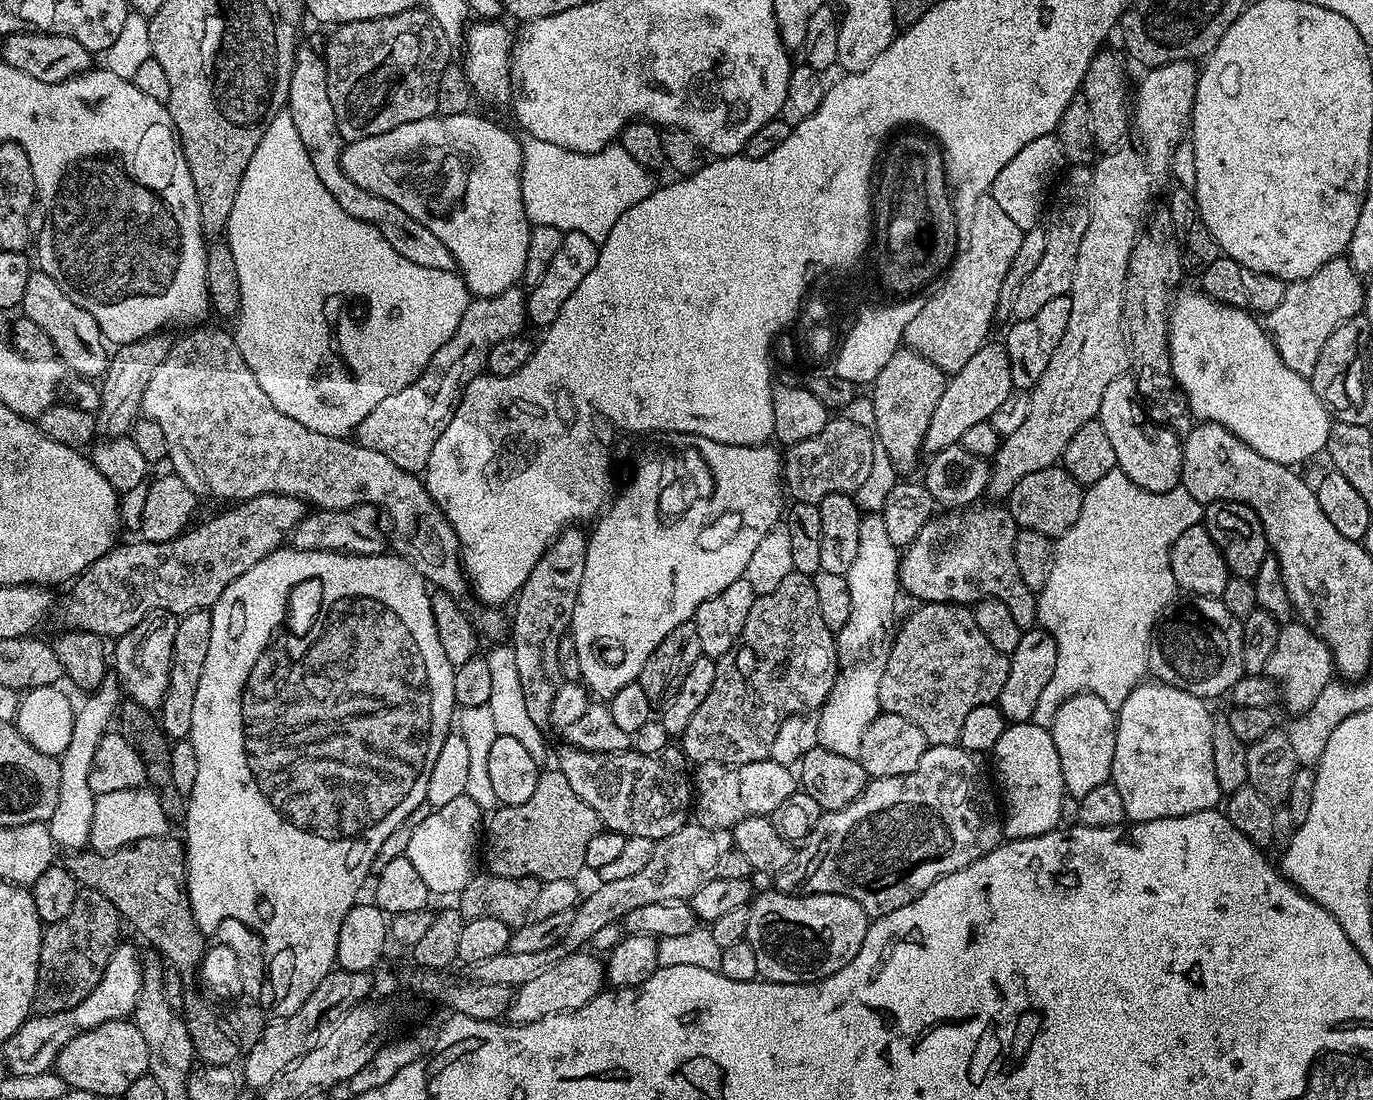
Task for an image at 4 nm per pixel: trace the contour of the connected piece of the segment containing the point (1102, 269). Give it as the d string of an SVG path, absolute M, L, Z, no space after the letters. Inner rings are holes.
M1179 60L1178 62L1170 62L1163 64L1157 68L1149 68L1143 73L1145 76L1141 78L1140 85L1134 88L1134 136L1136 132L1136 145L1133 148L1129 146L1121 146L1115 152L1101 155L1099 159L1091 165L1092 169L1092 185L1090 186L1090 226L1086 226L1086 234L1082 234L1082 242L1078 246L1078 258L1074 266L1074 282L1072 283L1072 291L1070 293L1072 301L1070 302L1070 322L1066 326L1066 334L1062 334L1062 342L1058 342L1058 350L1054 350L1054 358L1050 358L1050 366L1046 366L1046 370L1042 373L1042 378L1038 378L1038 382L1030 389L1030 415L1022 422L1022 426L1018 430L1014 430L1014 434L1003 437L1000 441L1000 448L996 451L994 459L991 461L990 467L992 477L988 480L987 495L1000 496L1007 498L1014 490L1014 486L1026 474L1034 474L1034 470L1042 470L1043 468L1053 467L1063 457L1066 450L1066 442L1070 442L1070 438L1074 438L1074 430L1078 430L1078 426L1082 426L1086 422L1097 419L1102 406L1102 393L1106 391L1106 386L1110 386L1110 382L1114 382L1116 376L1125 375L1130 368L1130 349L1126 339L1126 329L1124 326L1124 283L1126 282L1126 270L1130 262L1130 254L1132 248L1136 244L1136 238L1142 228L1142 221L1149 215L1150 207L1148 203L1159 194L1164 188L1164 183L1169 183L1170 169L1172 166L1172 155L1174 150L1179 146L1181 140L1185 139L1186 129L1189 127L1192 119L1192 107L1194 106L1194 94L1196 93L1196 78L1198 68L1195 63Z

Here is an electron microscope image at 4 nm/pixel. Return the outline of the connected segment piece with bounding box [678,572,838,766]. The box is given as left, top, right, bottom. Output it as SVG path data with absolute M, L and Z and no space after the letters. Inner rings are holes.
M791 572L785 578L782 578L781 585L777 589L771 591L770 594L757 596L754 606L750 606L750 614L746 618L746 626L742 626L742 634L736 639L736 645L726 654L722 654L720 659L716 661L714 686L710 686L710 694L706 694L706 699L702 701L702 706L698 706L694 718L690 718L690 724L686 726L684 735L679 737L679 747L682 749L684 755L688 757L689 761L696 766L708 762L722 763L727 766L739 766L741 764L769 759L772 754L772 747L774 746L774 737L778 734L778 726L782 726L782 722L788 716L808 714L811 713L811 708L813 711L822 707L830 694L830 690L834 686L837 675L836 637L830 630L830 626L826 626L822 613L818 611L818 598L815 594L812 577L804 575L801 572Z

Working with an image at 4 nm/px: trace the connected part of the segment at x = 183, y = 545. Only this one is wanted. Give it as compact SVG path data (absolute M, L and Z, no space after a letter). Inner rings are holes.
M263 492L225 508L228 508L225 512L189 527L187 532L175 536L170 542L159 544L140 538L137 544L117 543L116 547L75 577L68 596L57 599L53 622L55 620L59 627L69 631L90 632L106 640L116 640L132 632L134 626L152 612L170 612L181 616L211 609L218 598L222 598L230 582L246 574L250 566L281 547L291 537L294 526L298 526L306 515L305 501L277 492Z

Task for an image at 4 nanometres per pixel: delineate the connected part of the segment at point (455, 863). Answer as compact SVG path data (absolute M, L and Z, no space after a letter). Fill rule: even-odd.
M462 795L441 808L433 808L430 818L423 820L414 829L414 859L418 874L422 874L422 882L428 884L433 893L440 896L455 897L472 881L476 860L478 864L478 841L482 836L482 809L469 798Z

